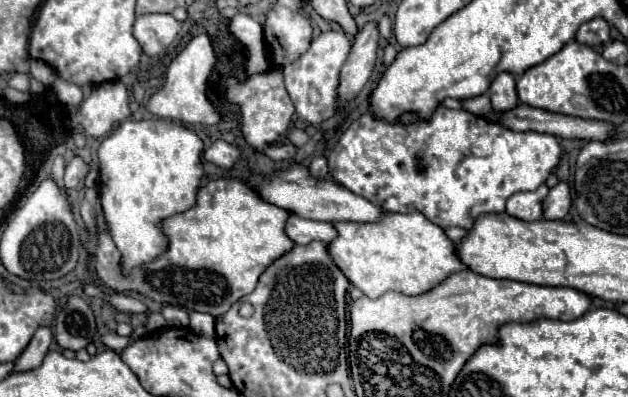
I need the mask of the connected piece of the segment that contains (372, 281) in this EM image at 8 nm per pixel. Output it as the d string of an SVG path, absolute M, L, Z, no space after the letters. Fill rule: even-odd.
M385 213L385 217L379 223L333 223L333 225L337 227L339 233L337 239L327 245L333 261L345 273L345 277L371 299L381 297L387 291L403 295L421 295L443 283L453 273L467 269L467 265L461 261L457 253L457 243L445 235L443 227L431 223L421 213L407 213L407 215Z

